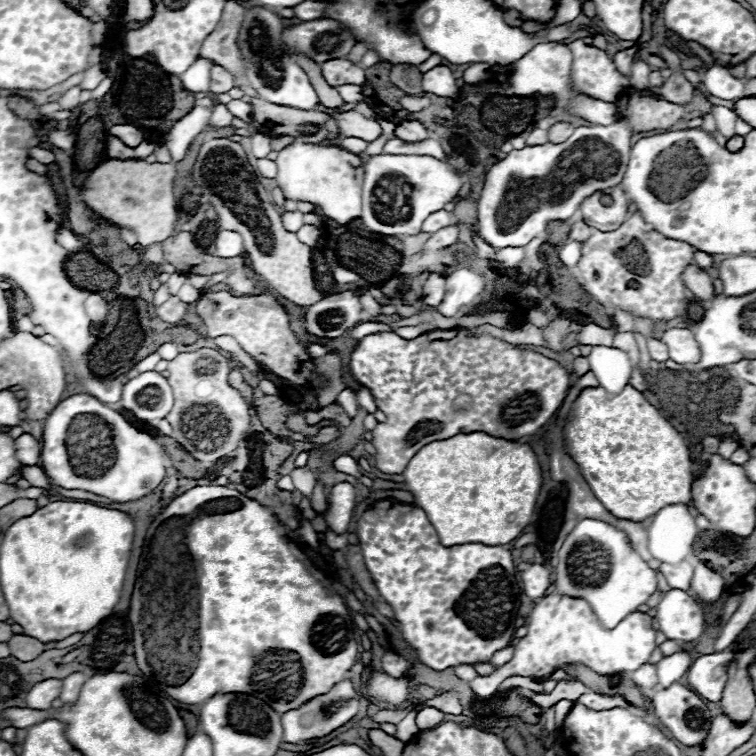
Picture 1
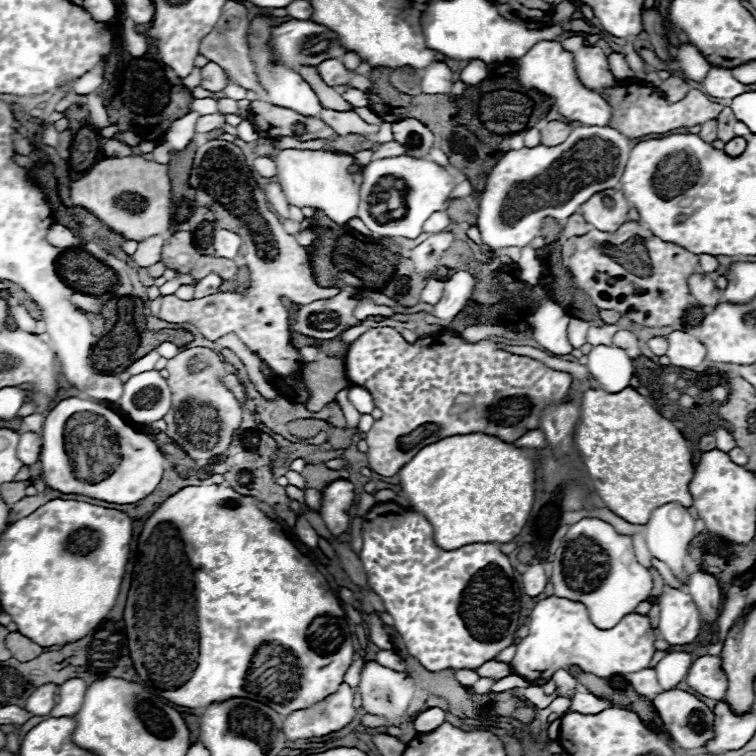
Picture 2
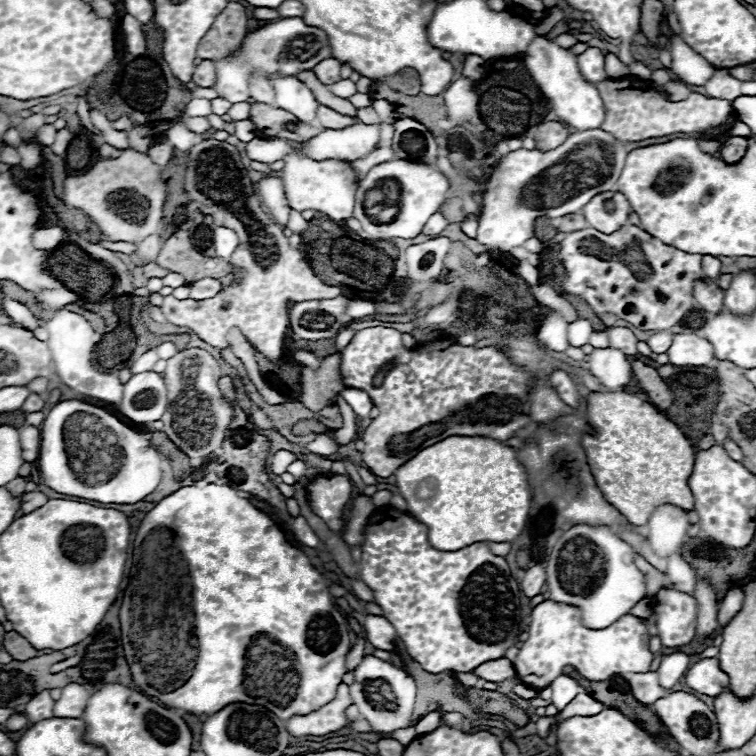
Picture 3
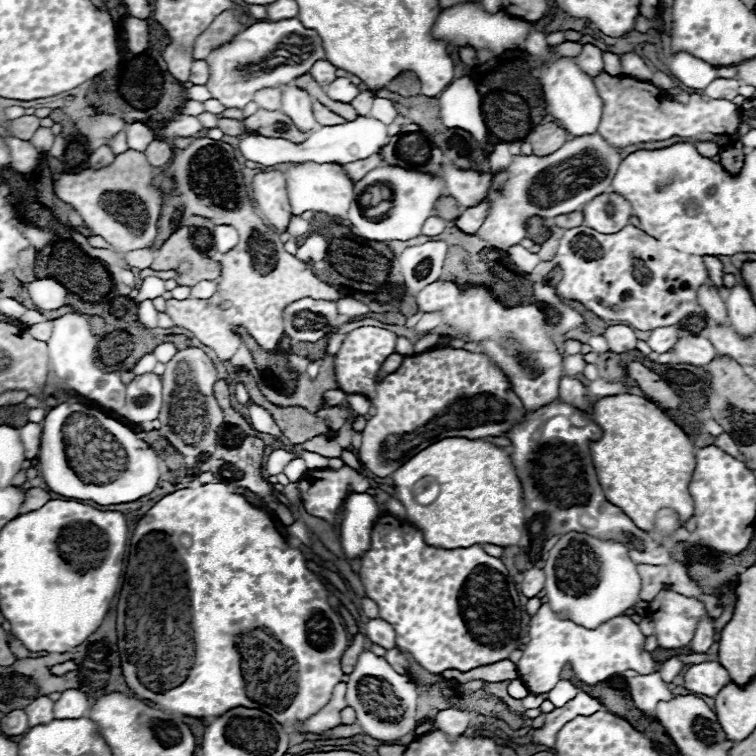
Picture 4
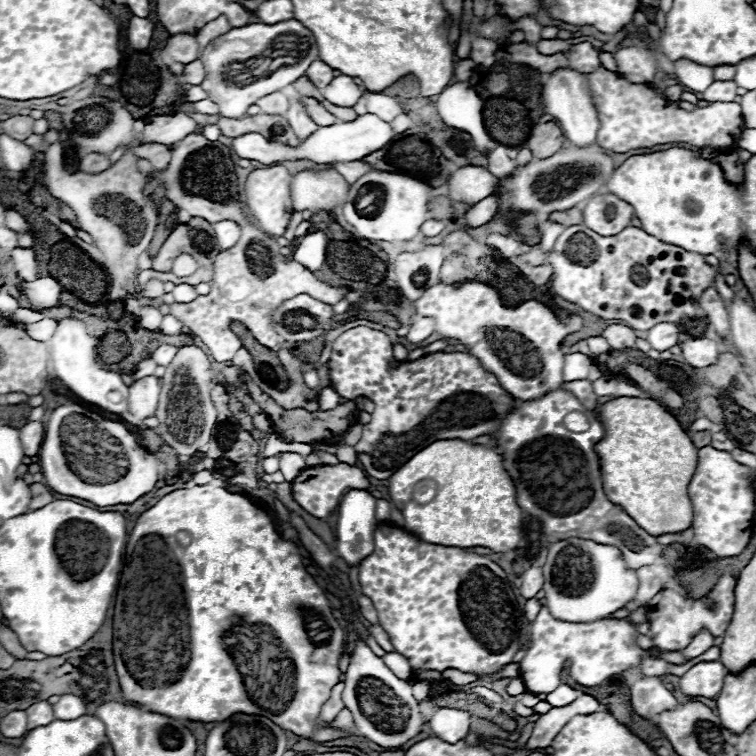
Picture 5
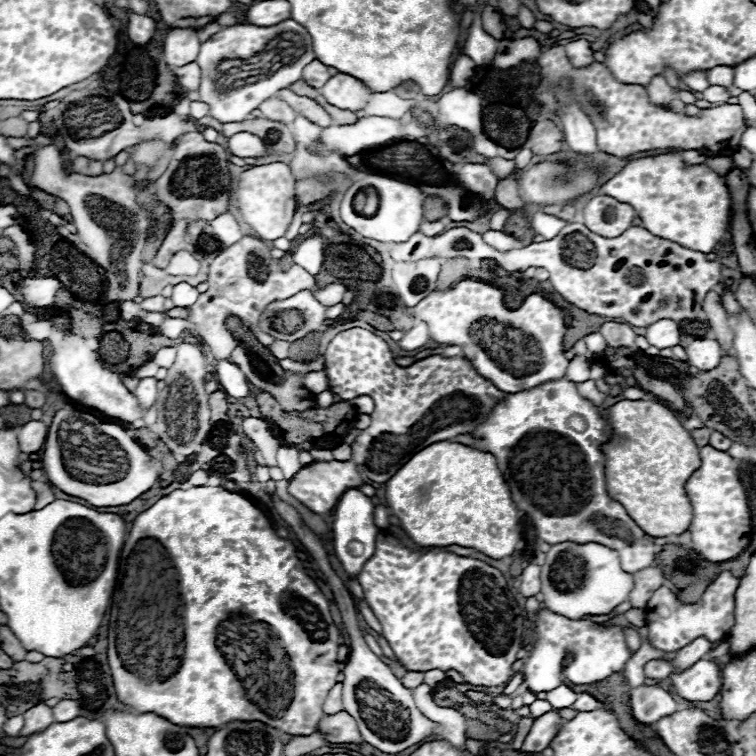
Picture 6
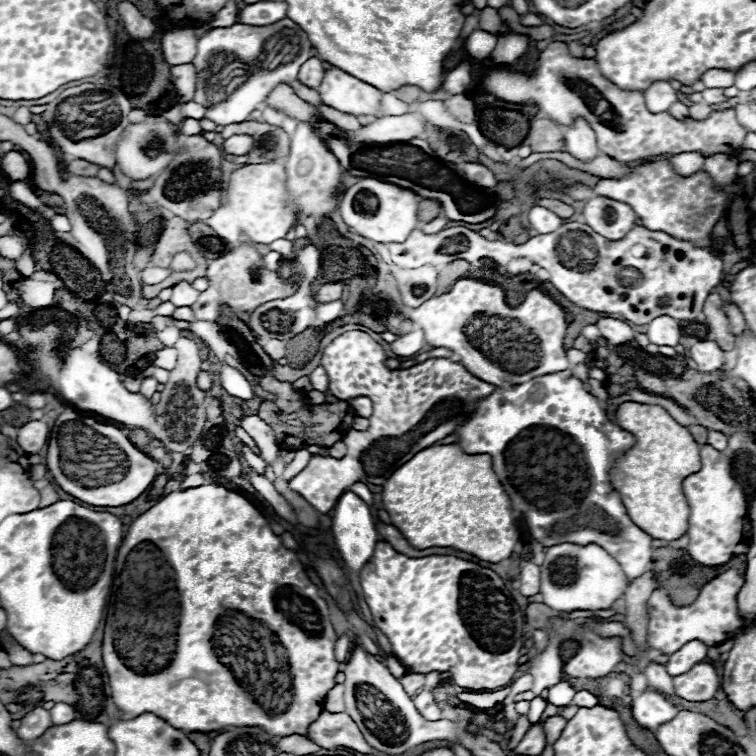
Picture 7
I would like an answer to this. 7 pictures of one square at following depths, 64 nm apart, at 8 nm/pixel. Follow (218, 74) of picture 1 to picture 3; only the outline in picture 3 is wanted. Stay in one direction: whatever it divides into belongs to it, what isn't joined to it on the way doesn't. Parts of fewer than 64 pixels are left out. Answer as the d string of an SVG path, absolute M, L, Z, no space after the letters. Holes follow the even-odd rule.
M202 60L196 68L194 68L194 74L192 74L192 82L196 86L202 86L202 88L210 88L216 80L216 70L214 70L214 64L210 60Z

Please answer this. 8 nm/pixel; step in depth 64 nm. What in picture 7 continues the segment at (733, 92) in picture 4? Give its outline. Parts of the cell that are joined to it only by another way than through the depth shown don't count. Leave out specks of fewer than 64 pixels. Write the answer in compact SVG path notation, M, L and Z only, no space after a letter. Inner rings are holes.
M706 88L706 90L702 90L702 98L708 104L718 104L718 102L724 102L726 100L722 88Z

